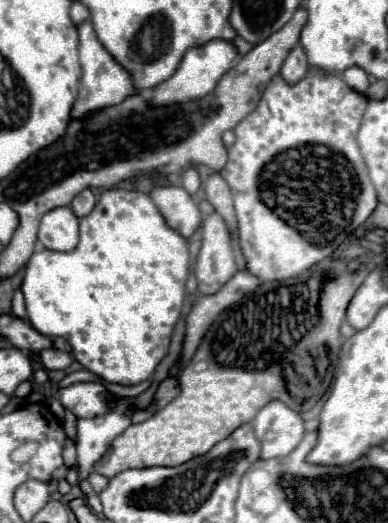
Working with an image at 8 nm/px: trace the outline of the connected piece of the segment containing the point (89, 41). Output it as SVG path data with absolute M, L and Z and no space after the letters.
M89 20L81 22L77 26L79 30L79 62L81 62L81 88L79 88L79 96L73 104L71 116L73 118L81 118L81 114L89 114L89 110L103 110L105 106L117 106L117 102L123 102L129 94L137 94L137 88L131 82L131 74L119 66L113 56L103 48L103 44L99 42L93 24Z

